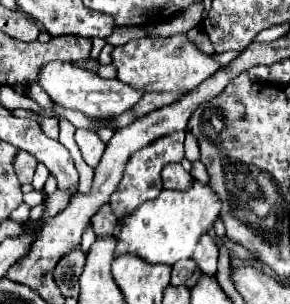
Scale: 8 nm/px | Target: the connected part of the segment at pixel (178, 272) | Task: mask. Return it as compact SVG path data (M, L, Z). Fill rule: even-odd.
M180 260L176 266L172 266L172 286L182 286L186 284L186 280L194 274L196 270L196 262L194 260Z

